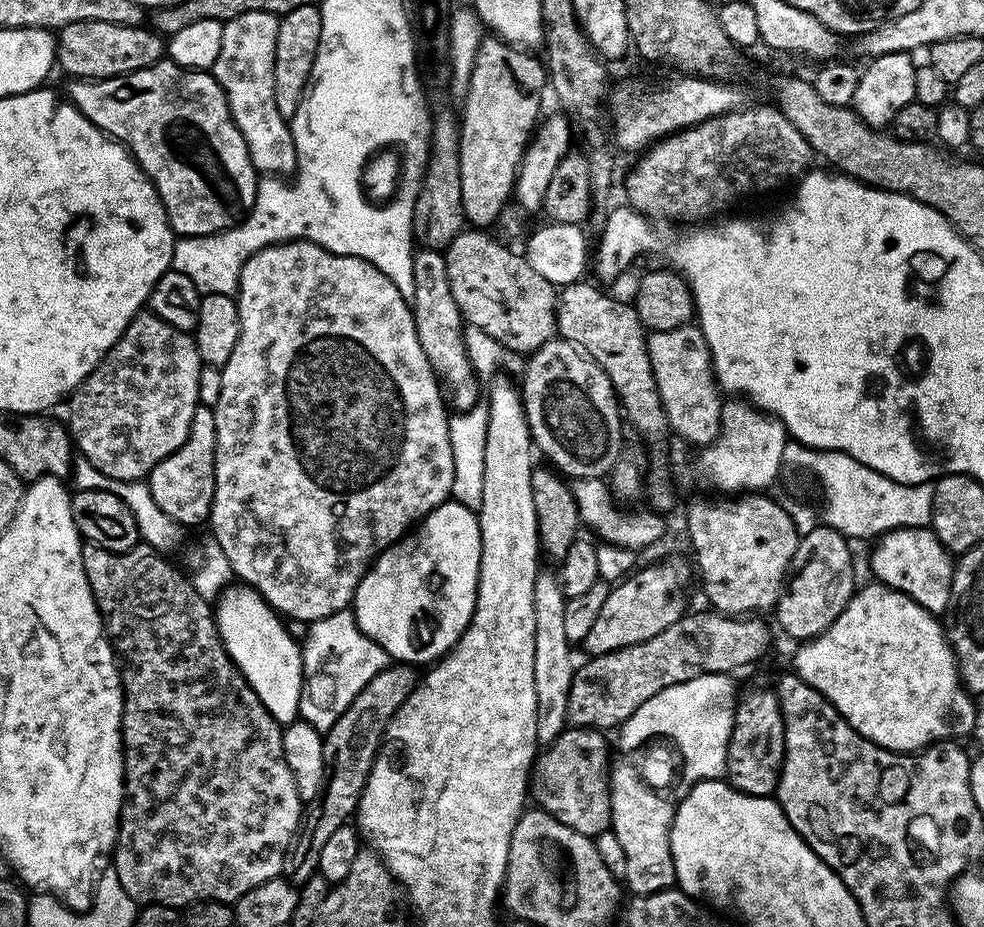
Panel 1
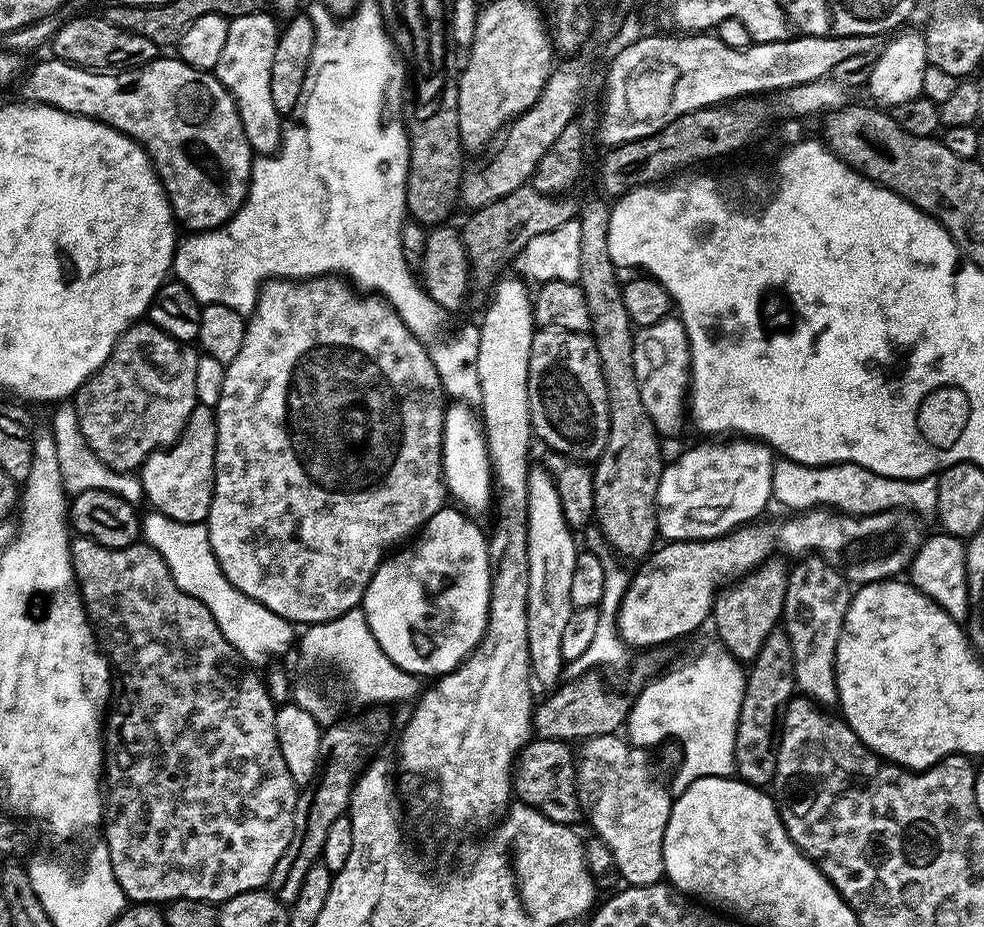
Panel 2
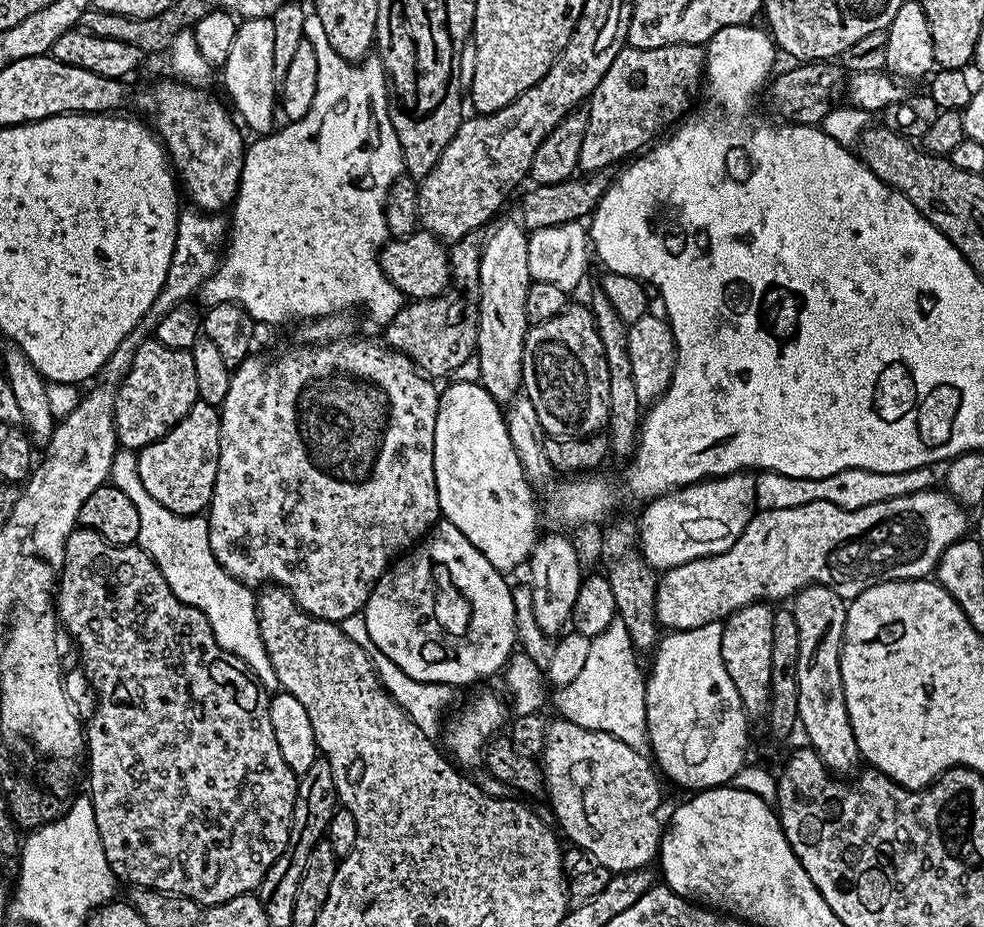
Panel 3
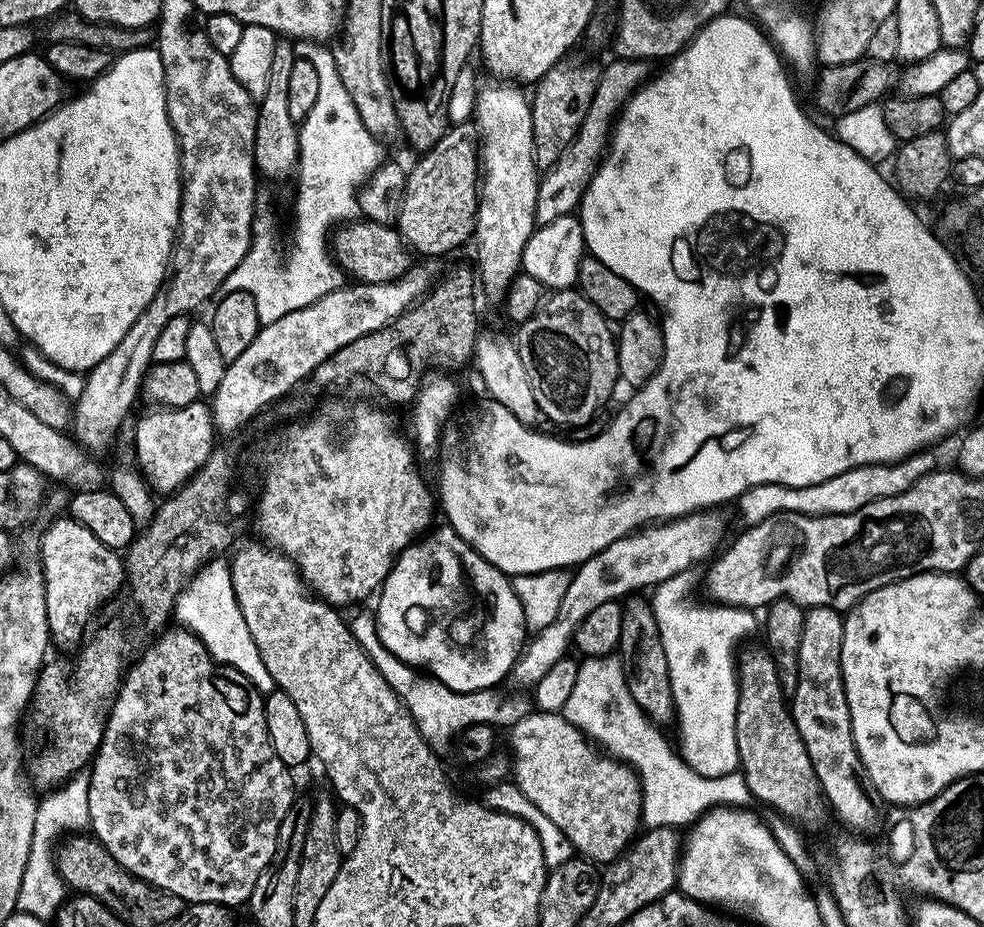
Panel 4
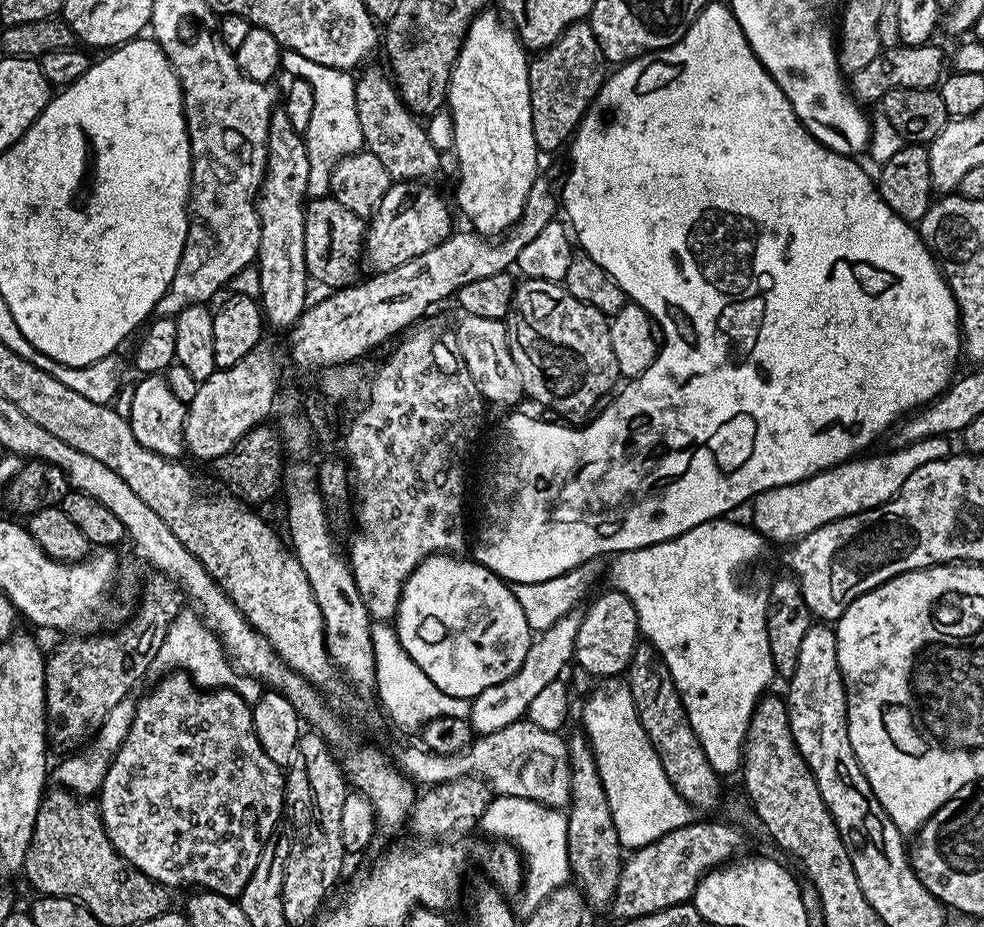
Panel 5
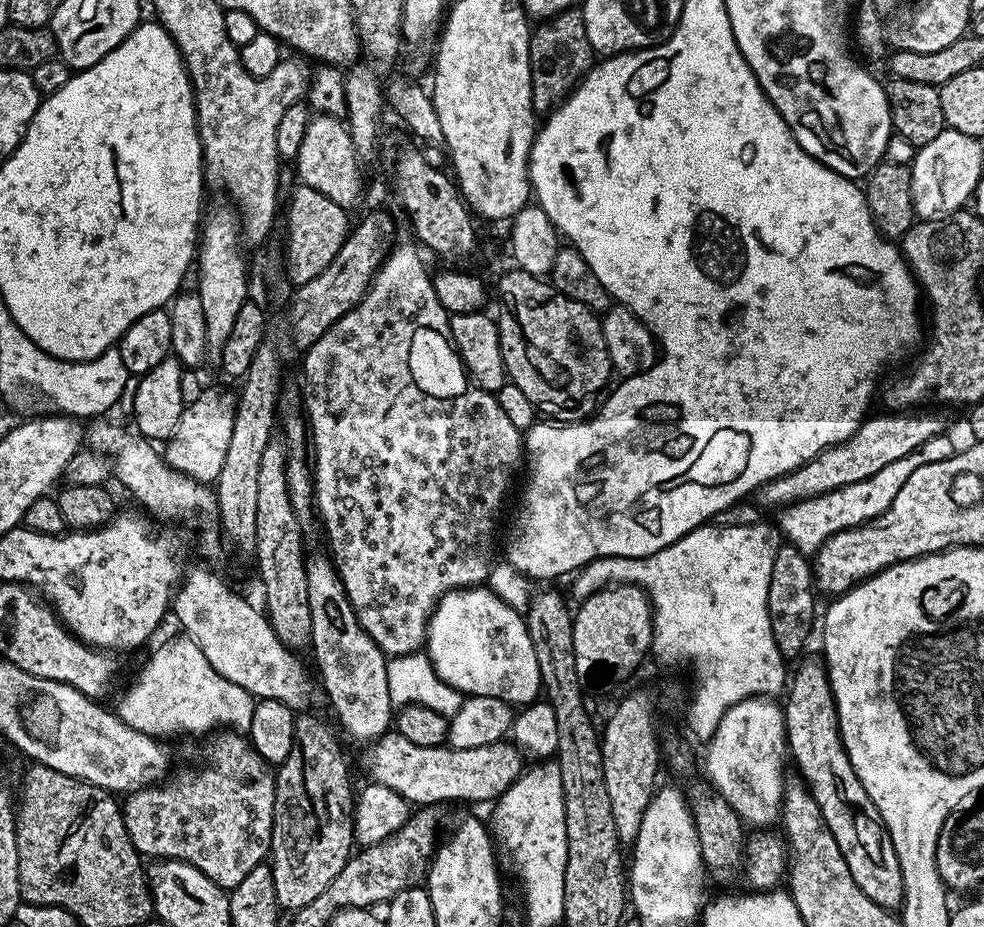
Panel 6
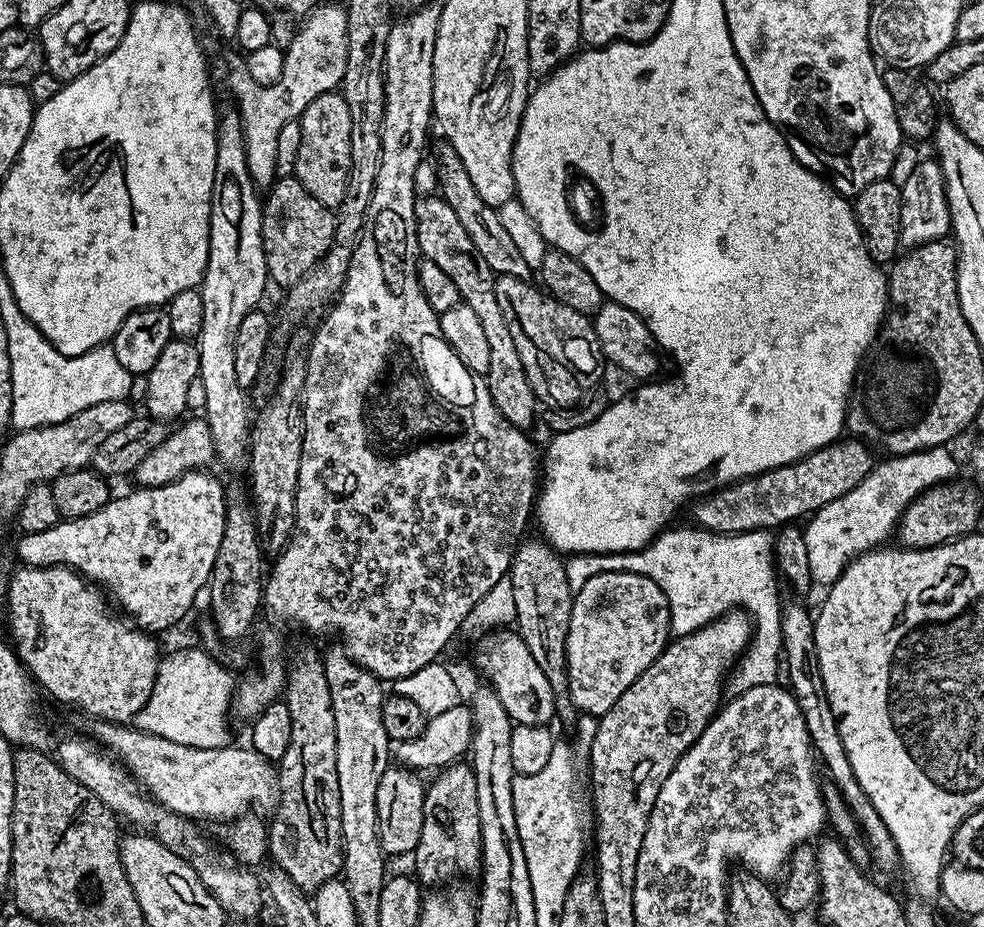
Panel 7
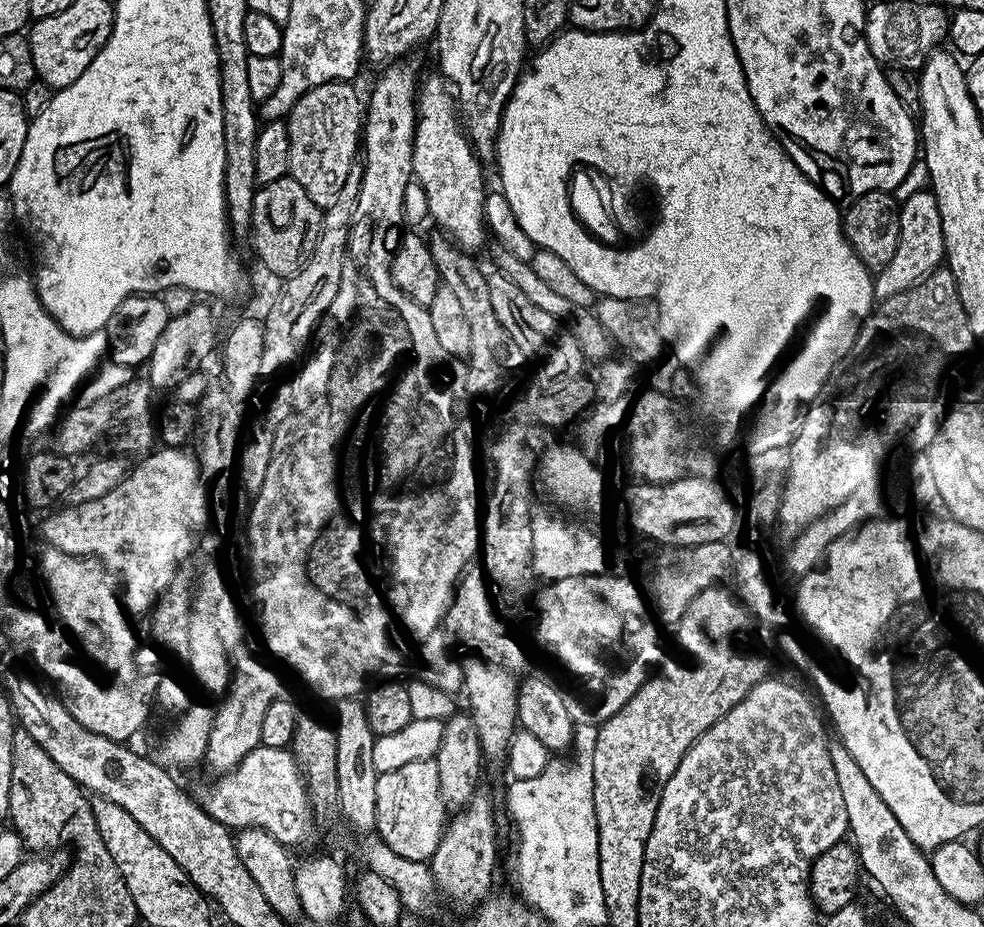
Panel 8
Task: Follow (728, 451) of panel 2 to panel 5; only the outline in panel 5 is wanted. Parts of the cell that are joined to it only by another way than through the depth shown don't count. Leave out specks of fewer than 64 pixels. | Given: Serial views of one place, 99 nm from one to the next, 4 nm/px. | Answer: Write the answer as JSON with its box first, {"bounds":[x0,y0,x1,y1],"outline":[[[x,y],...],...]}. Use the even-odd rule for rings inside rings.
{"bounds":[467,610,581,736],"outline":[[[573,610],[558,618],[553,625],[533,639],[522,666],[510,679],[498,682],[498,686],[490,686],[487,690],[482,690],[482,694],[472,697],[467,721],[471,724],[473,733],[482,736],[494,734],[494,730],[503,730],[505,726],[523,719],[527,715],[531,699],[550,682],[565,675],[564,667],[568,663],[571,665],[576,655],[580,617],[581,613]]]}

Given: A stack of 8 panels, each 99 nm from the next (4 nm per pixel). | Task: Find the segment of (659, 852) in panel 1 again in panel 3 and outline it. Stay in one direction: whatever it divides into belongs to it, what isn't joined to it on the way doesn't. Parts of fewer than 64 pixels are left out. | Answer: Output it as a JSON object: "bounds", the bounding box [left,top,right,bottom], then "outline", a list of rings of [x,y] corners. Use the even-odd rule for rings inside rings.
{"bounds":[542,718,662,874],"outline":[[[556,718],[553,724],[551,721],[547,725],[542,771],[546,797],[552,803],[552,812],[560,823],[559,831],[564,831],[575,847],[598,858],[598,862],[602,862],[602,866],[614,874],[648,868],[651,860],[653,863],[657,859],[662,835],[662,820],[660,824],[659,816],[661,777],[645,753],[631,749],[608,733],[586,729],[574,722]]]}

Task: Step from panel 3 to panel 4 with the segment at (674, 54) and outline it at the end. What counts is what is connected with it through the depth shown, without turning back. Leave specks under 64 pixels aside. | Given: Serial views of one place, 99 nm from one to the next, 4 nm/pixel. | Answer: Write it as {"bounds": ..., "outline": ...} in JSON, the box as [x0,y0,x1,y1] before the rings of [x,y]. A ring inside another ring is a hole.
{"bounds":[536,58,650,225],"outline":[[[616,58],[612,65],[601,71],[598,90],[594,90],[594,98],[590,101],[590,110],[586,110],[586,118],[582,118],[582,126],[578,126],[578,134],[570,142],[558,158],[558,162],[552,168],[547,169],[540,176],[538,186],[538,198],[536,199],[537,225],[554,222],[554,218],[571,216],[580,207],[580,200],[586,194],[590,182],[594,178],[600,161],[606,155],[610,133],[614,127],[614,121],[620,114],[621,108],[637,88],[649,79],[650,71],[643,59],[640,58]]]}

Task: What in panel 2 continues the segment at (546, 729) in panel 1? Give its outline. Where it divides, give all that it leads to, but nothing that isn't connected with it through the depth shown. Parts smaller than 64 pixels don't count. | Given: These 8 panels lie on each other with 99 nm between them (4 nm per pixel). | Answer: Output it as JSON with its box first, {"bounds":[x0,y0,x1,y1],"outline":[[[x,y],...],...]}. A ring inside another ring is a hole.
{"bounds":[526,464,580,692],"outline":[[[534,464],[527,474],[527,612],[526,632],[528,657],[531,659],[533,681],[544,692],[553,691],[561,681],[562,667],[565,660],[561,658],[562,637],[567,623],[575,612],[571,602],[571,583],[574,582],[574,569],[577,554],[580,551],[575,533],[568,527],[565,515],[562,514],[561,499],[554,487],[553,479],[543,465]]]}

